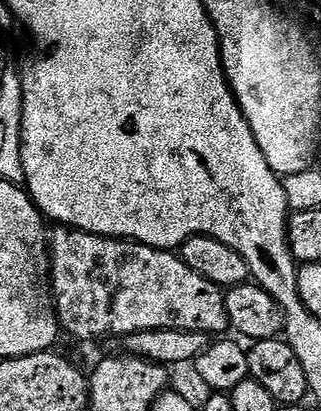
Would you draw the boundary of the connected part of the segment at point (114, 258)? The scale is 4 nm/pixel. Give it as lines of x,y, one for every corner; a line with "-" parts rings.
58,227
55,230
48,237
50,283
58,324
72,336
90,341
93,337
121,339
129,333
157,329
200,331
211,335
222,335
225,334
222,332
230,329
226,295
222,286
192,271
192,267
184,264
177,252
154,249
151,245
140,245
137,241
127,241
120,237
101,237
95,233
75,231
69,227

